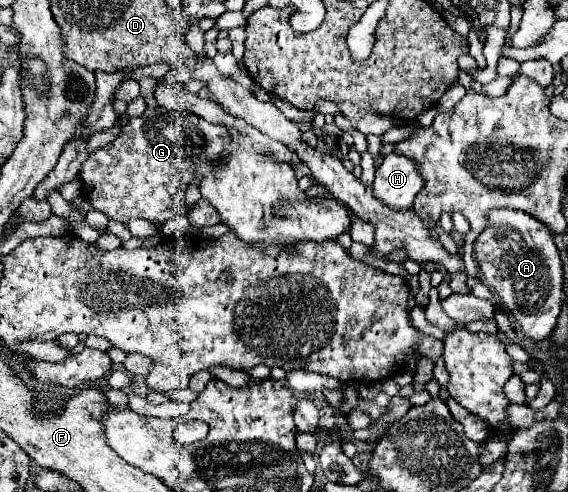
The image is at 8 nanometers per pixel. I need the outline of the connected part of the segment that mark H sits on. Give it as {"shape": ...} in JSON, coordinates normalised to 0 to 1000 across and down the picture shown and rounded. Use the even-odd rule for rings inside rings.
{"shape":[[[687,311],[662,343],[658,396],[690,425],[722,425],[729,400],[746,380],[732,327]]]}

